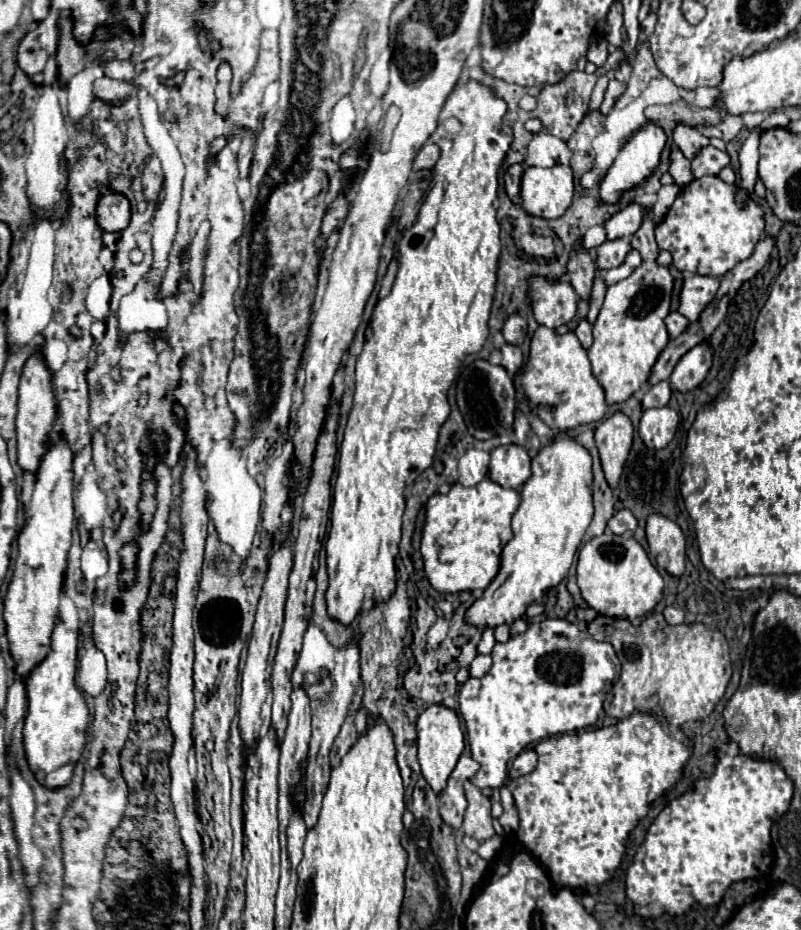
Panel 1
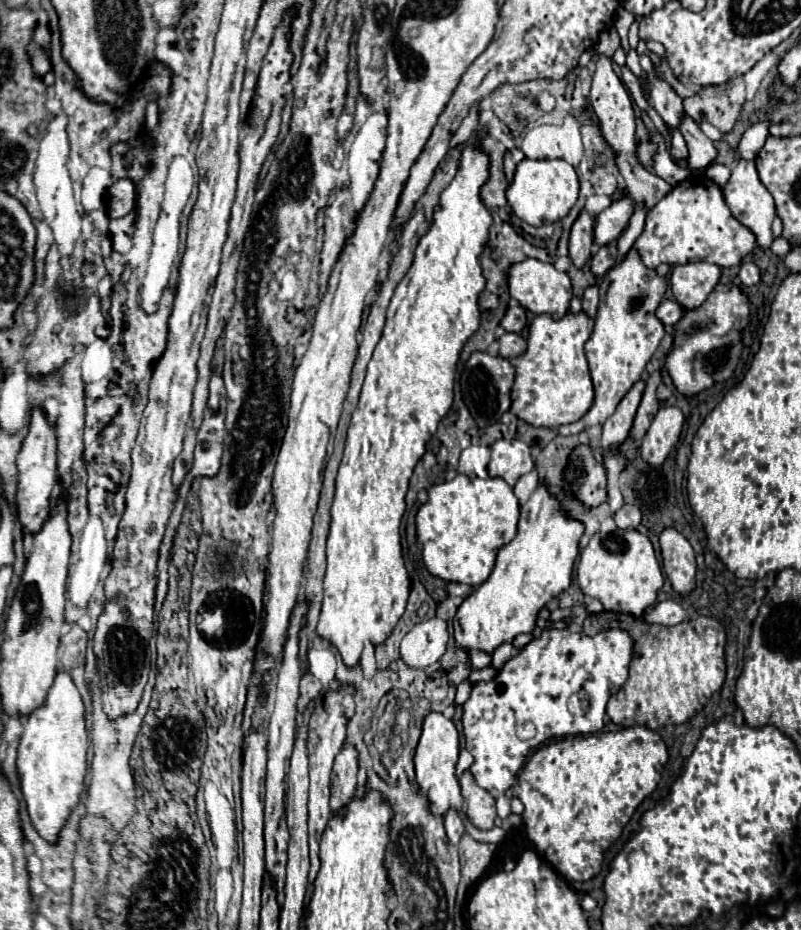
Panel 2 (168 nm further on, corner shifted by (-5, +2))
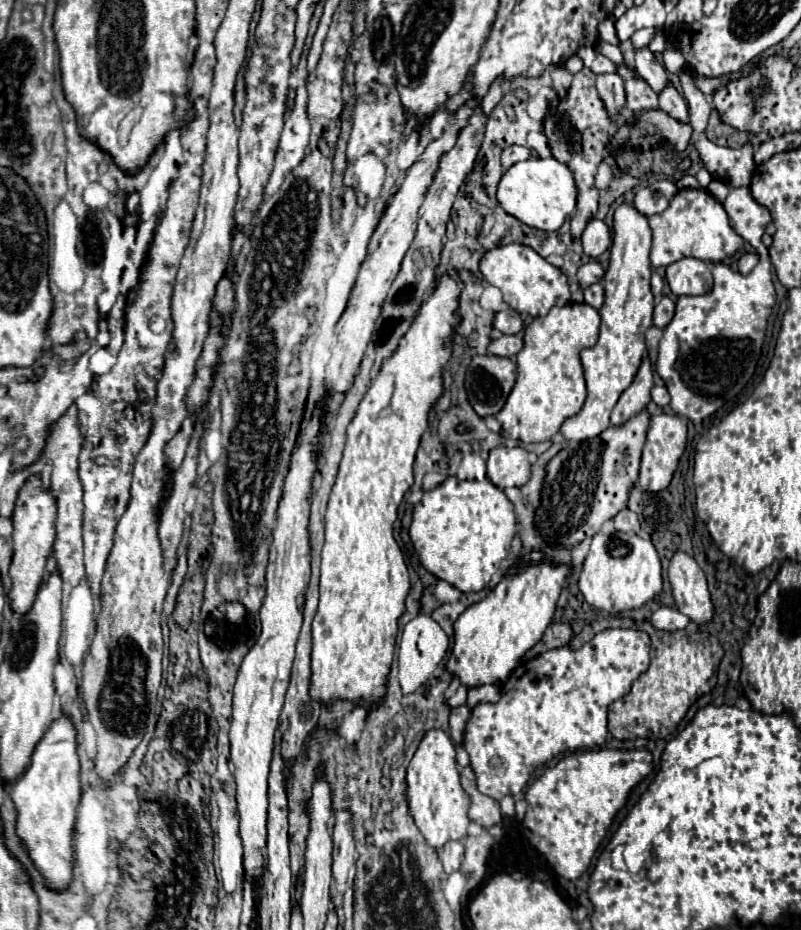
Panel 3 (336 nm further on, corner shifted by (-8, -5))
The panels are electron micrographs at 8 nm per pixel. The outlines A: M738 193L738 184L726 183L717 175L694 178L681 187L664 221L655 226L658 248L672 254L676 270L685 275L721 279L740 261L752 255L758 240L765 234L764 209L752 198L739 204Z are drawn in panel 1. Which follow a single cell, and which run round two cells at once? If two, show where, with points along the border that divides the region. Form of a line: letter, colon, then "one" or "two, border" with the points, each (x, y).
A: one

